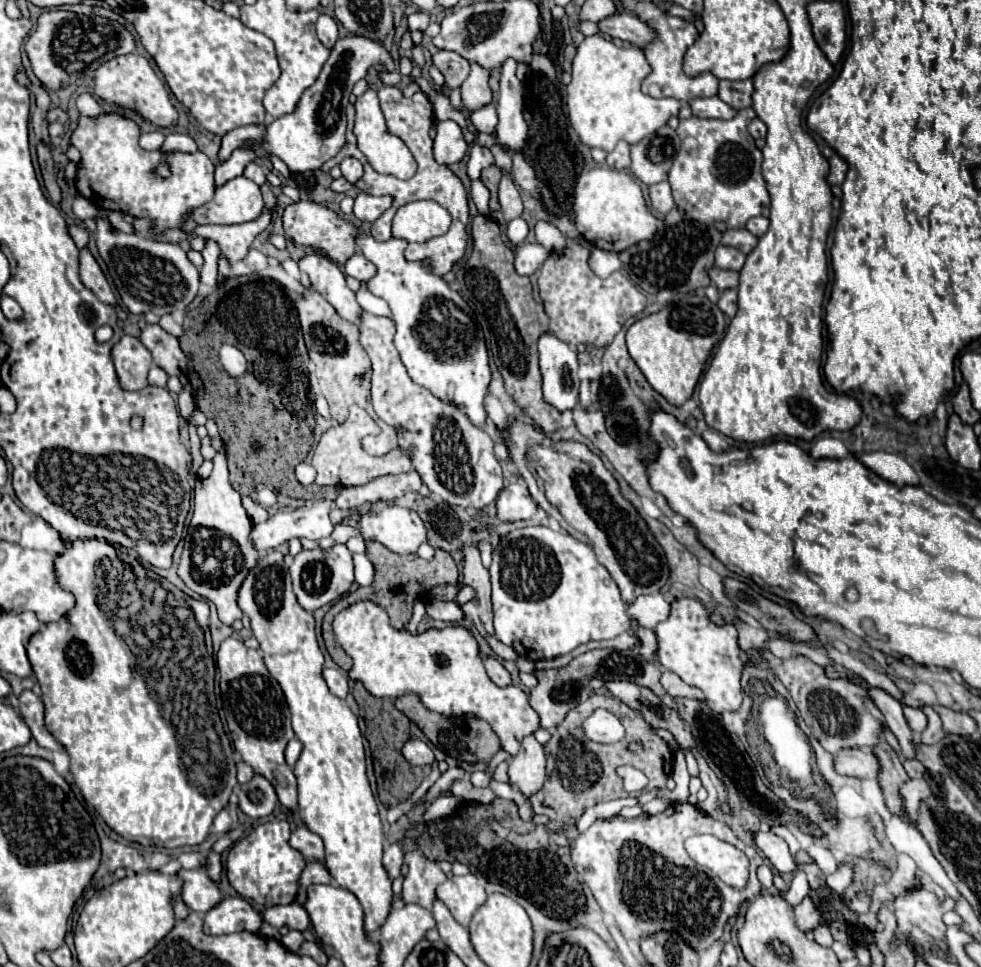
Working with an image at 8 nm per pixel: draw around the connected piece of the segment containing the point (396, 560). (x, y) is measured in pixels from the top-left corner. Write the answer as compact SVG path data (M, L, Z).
M367 543L367 557L373 561L375 565L375 583L371 587L359 587L355 589L353 593L347 593L345 597L341 597L327 613L325 613L325 619L323 619L323 641L325 641L325 647L329 651L329 655L333 657L333 661L349 671L351 669L351 657L335 643L335 637L333 637L333 629L331 629L331 621L333 617L343 611L345 607L353 605L353 603L359 603L359 601L373 601L377 605L381 605L389 619L391 619L391 625L395 629L403 629L405 623L409 623L411 619L411 609L413 609L413 603L417 599L421 601L427 601L429 599L429 589L437 583L451 583L451 585L457 585L457 565L455 561L451 559L451 555L443 549L437 549L435 551L435 557L431 561L425 561L425 559L419 559L417 555L413 553L407 553L407 555L397 555L393 551L389 551L387 547L383 547L381 543Z

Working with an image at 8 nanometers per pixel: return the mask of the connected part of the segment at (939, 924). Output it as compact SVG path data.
M913 889L911 895L897 895L893 901L893 913L899 923L899 935L907 939L909 931L913 925L921 927L935 939L943 939L945 935L945 923L943 923L943 913L953 911L953 899L947 897L945 903L937 903L935 893L923 891L923 889Z

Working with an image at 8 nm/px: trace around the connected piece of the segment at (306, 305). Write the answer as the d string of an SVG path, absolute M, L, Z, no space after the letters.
M305 285L305 293L303 293L303 297L299 297L295 301L295 305L297 303L299 303L299 321L301 321L305 345L307 345L311 363L315 365L319 387L321 387L323 397L329 403L333 419L337 423L343 423L345 415L349 411L349 405L363 407L381 427L379 435L367 437L365 451L371 455L377 455L377 457L387 455L391 449L397 447L397 439L395 439L395 431L391 427L387 427L383 421L379 421L379 417L373 411L373 405L371 405L371 361L359 343L359 329L353 323L339 319L337 311L311 285Z

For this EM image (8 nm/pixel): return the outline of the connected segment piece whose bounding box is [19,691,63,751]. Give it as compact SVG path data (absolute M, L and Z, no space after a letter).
M23 691L19 695L19 713L41 747L51 749L51 751L63 751L63 747L55 741L55 737L45 729L41 697L37 697L33 691Z

